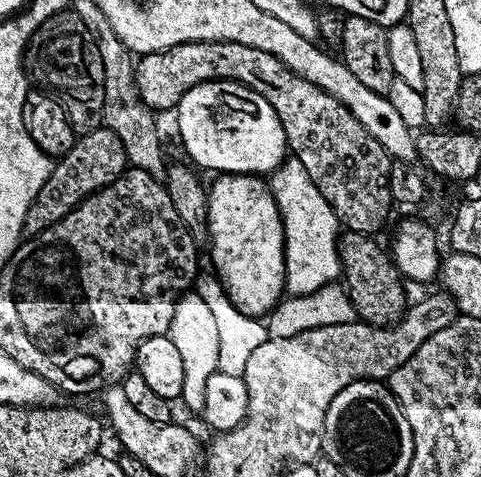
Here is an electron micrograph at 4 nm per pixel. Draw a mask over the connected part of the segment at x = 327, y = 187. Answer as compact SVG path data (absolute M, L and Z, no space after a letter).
M195 41L182 43L157 53L145 53L135 62L137 93L142 103L153 111L159 109L175 110L182 95L194 87L207 81L236 81L250 91L262 95L270 107L274 107L274 115L278 115L278 123L282 123L282 131L288 140L291 156L306 167L306 175L314 179L314 187L322 191L326 203L336 213L336 219L349 233L379 234L379 229L388 221L388 216L394 210L394 202L390 195L390 171L393 158L388 152L354 119L354 115L334 95L322 91L322 87L314 87L310 79L302 79L302 75L294 75L282 59L274 59L270 51L258 51L254 47L246 47L243 43L229 41Z

